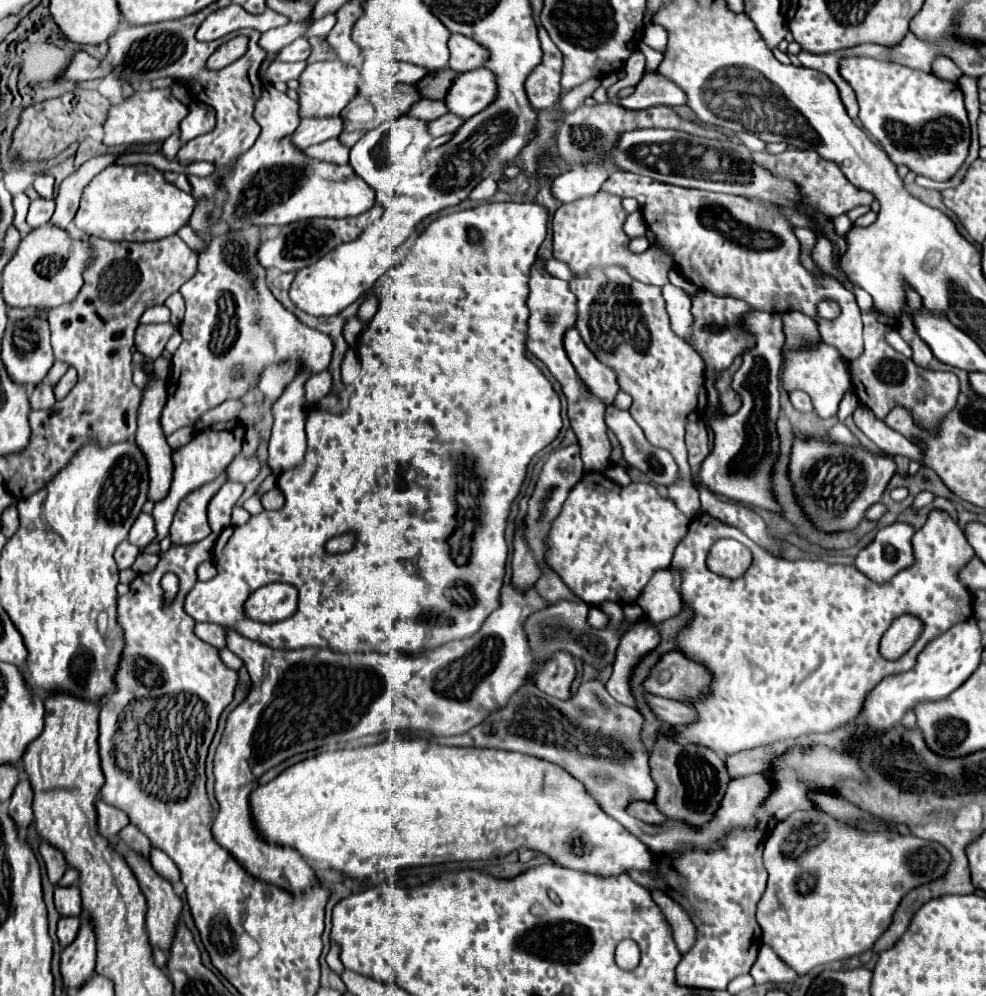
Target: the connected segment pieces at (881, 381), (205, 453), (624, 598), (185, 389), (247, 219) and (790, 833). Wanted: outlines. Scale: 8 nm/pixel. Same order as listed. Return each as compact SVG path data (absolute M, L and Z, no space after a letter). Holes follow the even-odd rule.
M878 311L864 313L864 351L858 359L850 363L850 375L856 395L860 403L870 407L878 419L884 419L892 407L900 405L908 409L914 421L918 421L920 425L940 427L942 419L956 407L958 379L952 373L944 373L944 371L930 371L930 375L922 373L922 369L912 359L888 347L884 341L884 333L894 325L896 325L894 319L882 313L878 315Z
M233 419L227 422L218 422L194 434L194 439L190 443L186 443L184 447L176 449L172 453L172 463L174 463L174 473L172 473L172 483L168 489L168 495L164 499L160 499L154 505L154 521L156 521L156 539L154 541L162 541L162 537L168 533L170 523L172 523L172 515L176 513L180 501L200 489L202 485L214 481L242 451L242 439L244 439L246 428L239 419Z
M588 471L574 485L562 507L562 513L552 523L552 531L548 535L548 559L554 571L558 571L562 581L570 587L570 591L584 603L598 607L604 601L614 601L622 605L638 599L656 569L668 567L674 547L686 535L688 525L690 519L674 505L674 501L660 497L652 485L630 483L628 487L620 487L612 483L604 473Z
M252 225L248 227L248 233L240 231L242 235L238 231L226 231L212 237L206 251L200 253L196 275L180 287L186 303L186 315L180 323L180 333L184 341L172 357L168 401L164 405L160 425L164 437L174 433L182 425L194 425L206 411L214 409L216 405L228 399L242 399L250 391L256 373L260 375L266 367L274 363L294 359L300 363L300 369L273 405L274 422L266 463L272 475L278 477L284 471L296 469L304 461L307 448L304 435L304 383L310 375L328 367L332 355L332 339L300 323L296 315L286 311L284 305L274 299L266 285L266 271L256 259L260 231L262 227ZM240 237L244 237L244 245L254 245L254 255L250 255L250 249L240 253L242 249L238 249L238 245L232 245L232 241L238 241ZM226 245L232 245L238 251L236 261L248 261L248 271L236 271L232 267L236 263L226 263L226 255L230 257L230 247ZM236 365L244 369L242 375L234 375Z
M266 87L256 101L254 109L254 119L262 127L256 143L252 145L250 151L246 151L234 165L234 171L230 177L222 179L222 189L228 191L228 199L222 207L220 219L230 225L230 229L242 229L248 227L250 223L258 225L286 225L302 219L312 219L312 217L348 217L348 215L360 215L368 211L376 203L376 193L372 191L362 177L354 175L354 169L350 165L330 165L314 159L306 159L300 149L296 149L290 141L294 129L298 127L298 103L292 101L286 93Z
M798 811L794 815L790 815L790 819L778 823L778 829L772 831L770 835L770 841L766 841L766 847L764 847L764 867L768 871L768 887L766 887L766 893L762 895L760 903L758 903L758 911L756 911L756 919L762 927L762 941L766 945L770 945L776 955L786 963L790 965L800 977L810 973L814 967L820 967L824 963L830 963L830 961L844 961L844 959L850 959L854 955L862 955L864 951L872 951L876 939L886 931L886 927L890 925L890 919L902 899L902 895L906 895L906 891L922 885L922 883L930 883L938 877L942 877L946 873L946 867L950 863L950 853L934 843L934 841L924 841L916 835L894 835L890 837L890 833L860 833L856 831L854 827L850 825L842 825L838 823L832 815L824 813L824 811Z

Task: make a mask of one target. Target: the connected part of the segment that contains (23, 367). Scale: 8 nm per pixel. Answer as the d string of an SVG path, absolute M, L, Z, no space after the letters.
M40 317L12 321L6 327L6 333L4 333L4 339L2 339L2 361L6 363L6 371L10 371L10 377L14 381L26 383L30 387L38 385L46 377L46 373L50 371L50 367L54 363L48 321L40 319Z

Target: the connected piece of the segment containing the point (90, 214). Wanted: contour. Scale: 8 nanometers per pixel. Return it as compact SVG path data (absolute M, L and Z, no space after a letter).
M110 165L94 177L80 199L74 225L102 239L154 241L174 235L192 215L194 197L180 191L152 165Z

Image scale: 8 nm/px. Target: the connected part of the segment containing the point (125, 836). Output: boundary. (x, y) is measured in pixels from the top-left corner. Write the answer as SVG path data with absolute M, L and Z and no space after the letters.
M132 823L120 831L120 839L126 843L126 847L134 847L134 849L140 849L144 855L150 855L150 839L138 831Z

